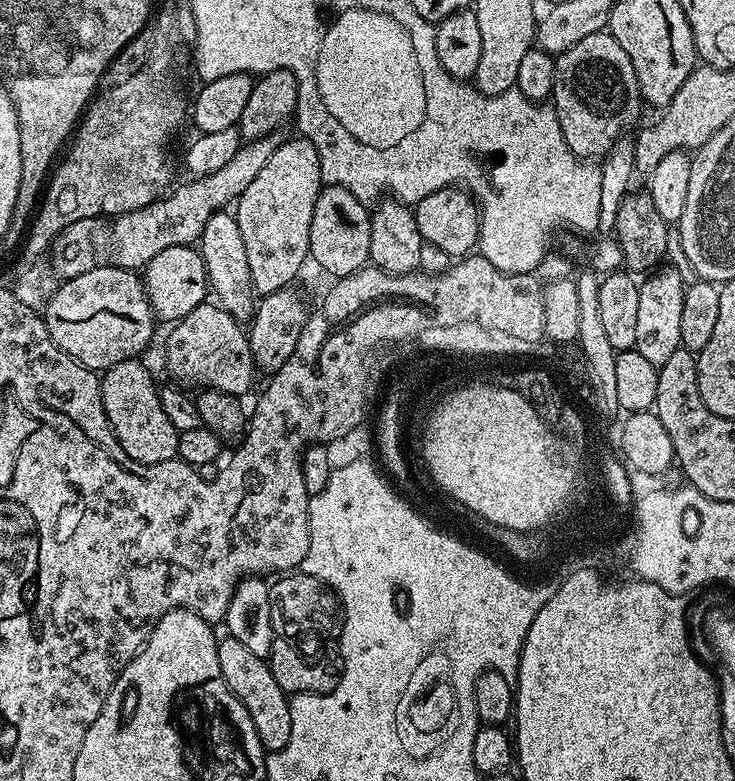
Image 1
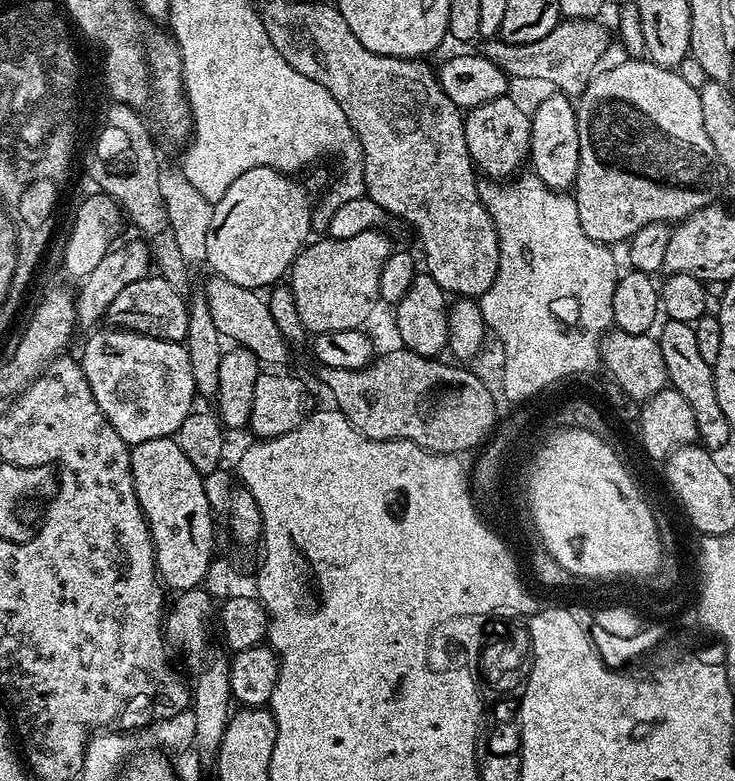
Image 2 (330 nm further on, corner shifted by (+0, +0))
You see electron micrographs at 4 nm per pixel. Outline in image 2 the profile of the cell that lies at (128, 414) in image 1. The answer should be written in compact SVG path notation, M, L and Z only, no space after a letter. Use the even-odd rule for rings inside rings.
M171 436L166 438L150 438L150 442L142 442L131 449L132 485L140 503L140 509L148 520L148 529L152 535L152 545L156 551L156 570L165 587L173 593L188 592L191 588L199 588L205 583L207 570L214 559L216 551L216 524L212 521L214 509L204 493L204 476L194 468L183 454L179 442Z

